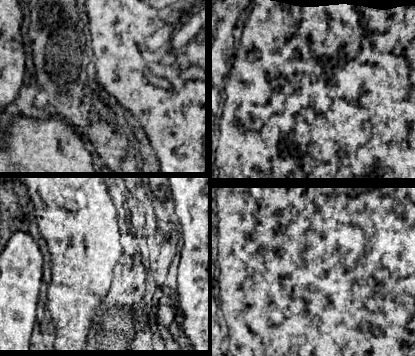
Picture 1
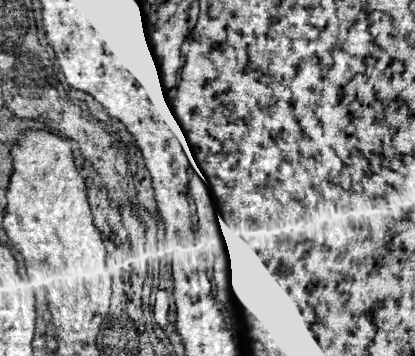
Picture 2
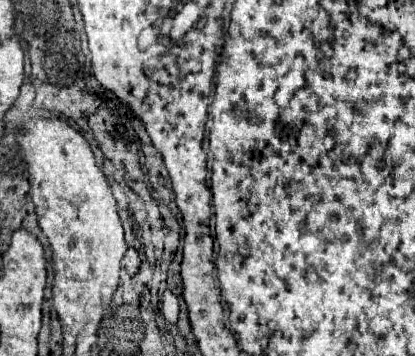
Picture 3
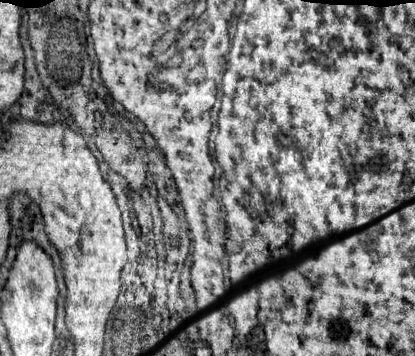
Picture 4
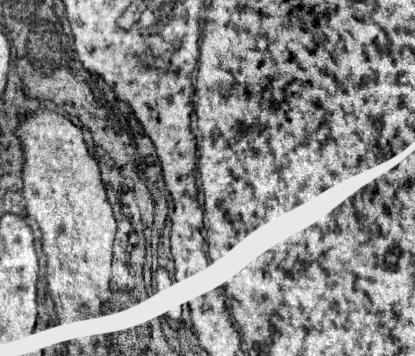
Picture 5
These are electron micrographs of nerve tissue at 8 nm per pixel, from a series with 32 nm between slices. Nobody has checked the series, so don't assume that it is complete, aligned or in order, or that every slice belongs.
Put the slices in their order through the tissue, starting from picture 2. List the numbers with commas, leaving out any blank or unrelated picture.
2, 5, 3, 1, 4

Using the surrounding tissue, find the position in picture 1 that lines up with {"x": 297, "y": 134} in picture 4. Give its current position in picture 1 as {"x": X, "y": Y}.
{"x": 298, "y": 143}

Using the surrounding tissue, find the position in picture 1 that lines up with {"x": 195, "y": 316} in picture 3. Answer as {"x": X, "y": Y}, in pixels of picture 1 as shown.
{"x": 188, "y": 325}

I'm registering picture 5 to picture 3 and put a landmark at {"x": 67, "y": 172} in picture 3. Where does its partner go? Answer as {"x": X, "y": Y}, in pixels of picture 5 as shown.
{"x": 58, "y": 158}

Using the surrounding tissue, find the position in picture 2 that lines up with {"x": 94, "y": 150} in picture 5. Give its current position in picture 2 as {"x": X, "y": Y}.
{"x": 82, "y": 167}

